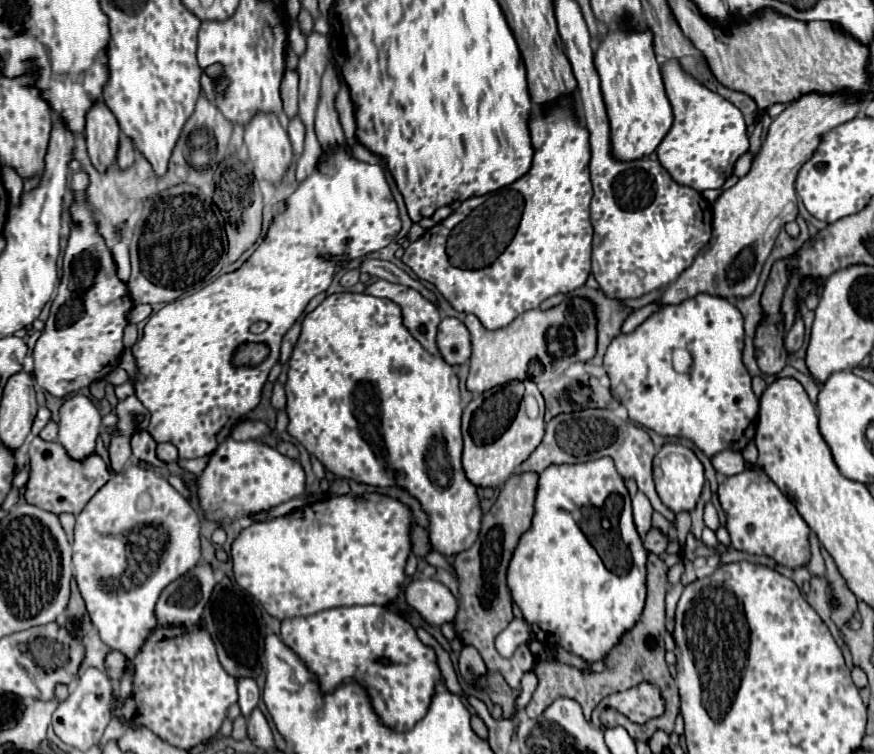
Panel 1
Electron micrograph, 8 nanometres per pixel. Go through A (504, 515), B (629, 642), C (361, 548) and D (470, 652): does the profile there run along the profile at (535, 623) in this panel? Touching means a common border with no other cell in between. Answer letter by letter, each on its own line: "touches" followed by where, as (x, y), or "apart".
A: touches (518, 540)
B: touches (643, 608)
C: apart
D: apart

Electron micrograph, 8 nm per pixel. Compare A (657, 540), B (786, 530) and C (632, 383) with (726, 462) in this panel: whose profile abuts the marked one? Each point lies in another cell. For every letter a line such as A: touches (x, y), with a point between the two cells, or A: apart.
A: apart
B: touches (736, 473)
C: touches (725, 450)

